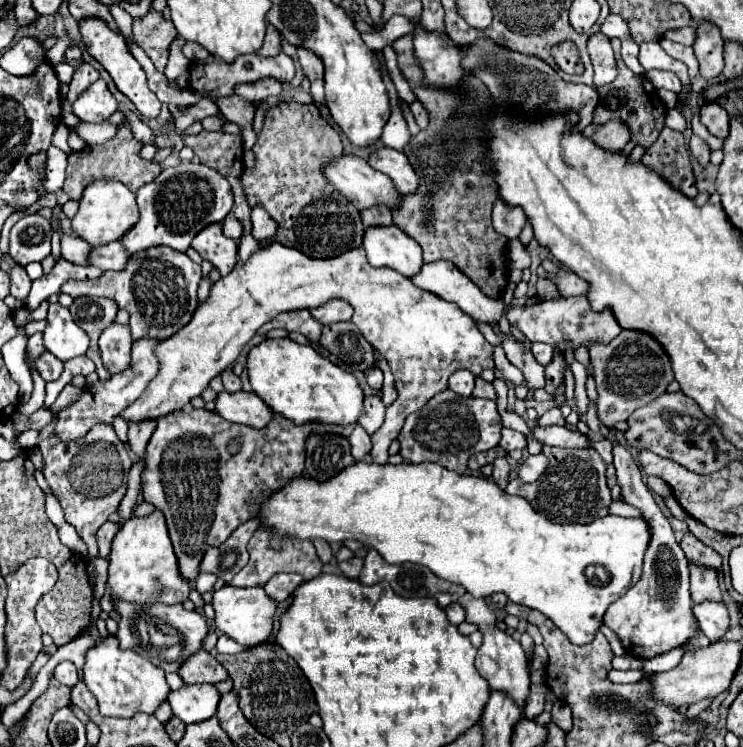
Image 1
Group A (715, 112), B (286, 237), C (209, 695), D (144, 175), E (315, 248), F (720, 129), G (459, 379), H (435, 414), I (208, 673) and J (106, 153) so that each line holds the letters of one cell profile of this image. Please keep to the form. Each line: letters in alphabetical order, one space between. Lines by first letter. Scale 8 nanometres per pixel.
A F
B E
C
D J
G
H
I

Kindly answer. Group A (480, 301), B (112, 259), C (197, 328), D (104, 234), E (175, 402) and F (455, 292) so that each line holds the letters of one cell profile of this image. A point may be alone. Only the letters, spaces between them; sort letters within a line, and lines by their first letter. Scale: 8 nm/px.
A F
B
C E
D

